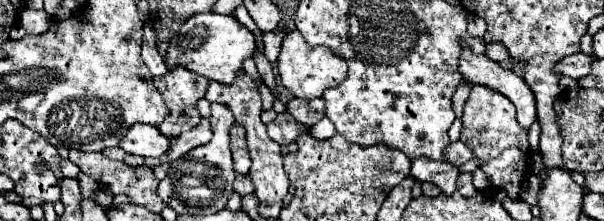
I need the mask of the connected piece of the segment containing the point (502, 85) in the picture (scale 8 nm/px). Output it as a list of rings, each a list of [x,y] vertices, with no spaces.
[[[465,48],[461,54],[459,70],[467,82],[489,86],[501,92],[503,96],[507,96],[515,104],[517,122],[523,128],[531,128],[531,124],[537,120],[533,92],[529,90],[525,80],[519,78],[515,72],[501,68],[497,62],[489,60],[487,56],[475,56],[469,48]]]

